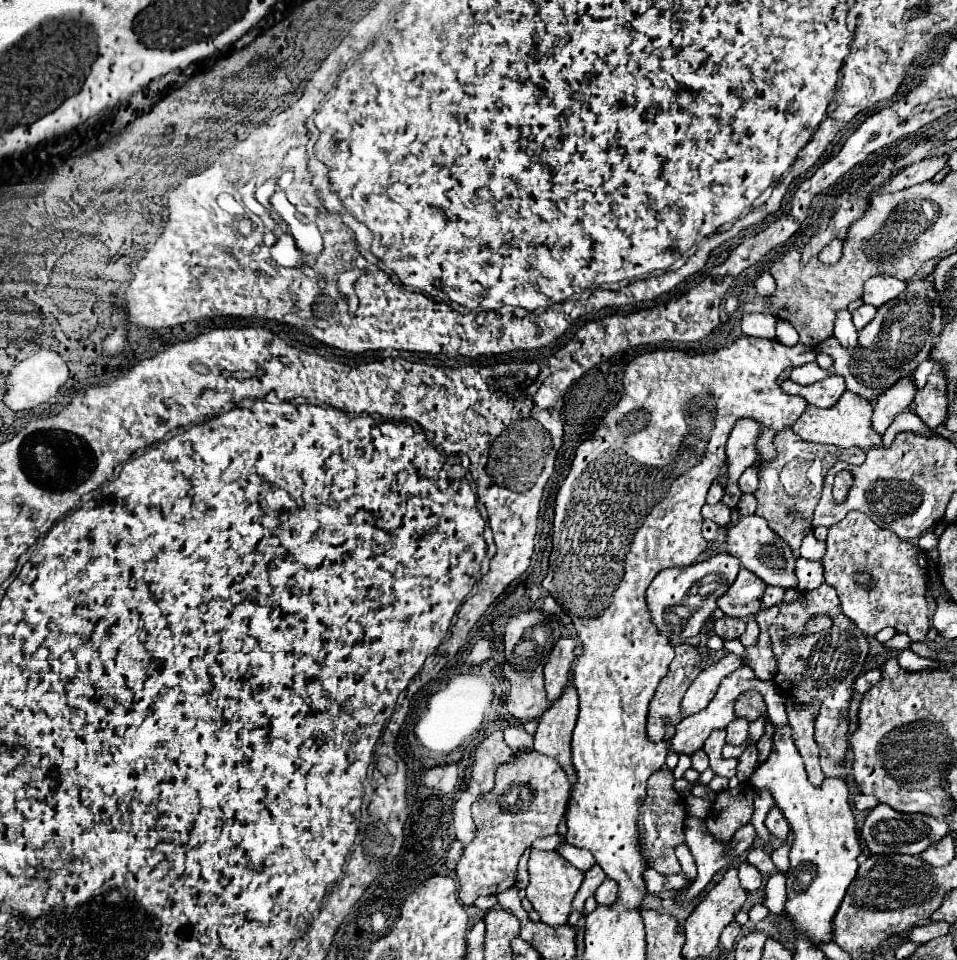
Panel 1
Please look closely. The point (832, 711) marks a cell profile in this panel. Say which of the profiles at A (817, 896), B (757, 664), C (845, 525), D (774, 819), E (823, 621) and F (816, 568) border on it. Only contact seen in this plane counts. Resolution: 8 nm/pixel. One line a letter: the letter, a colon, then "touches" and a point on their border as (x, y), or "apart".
A: touches (835, 776)
B: touches (774, 659)
C: touches (844, 613)
D: apart
E: touches (821, 631)
F: touches (813, 589)

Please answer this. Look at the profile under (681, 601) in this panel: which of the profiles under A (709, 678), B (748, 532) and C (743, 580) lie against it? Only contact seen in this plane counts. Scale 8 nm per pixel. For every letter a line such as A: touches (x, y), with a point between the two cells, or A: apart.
A: apart
B: touches (734, 557)
C: touches (728, 588)

